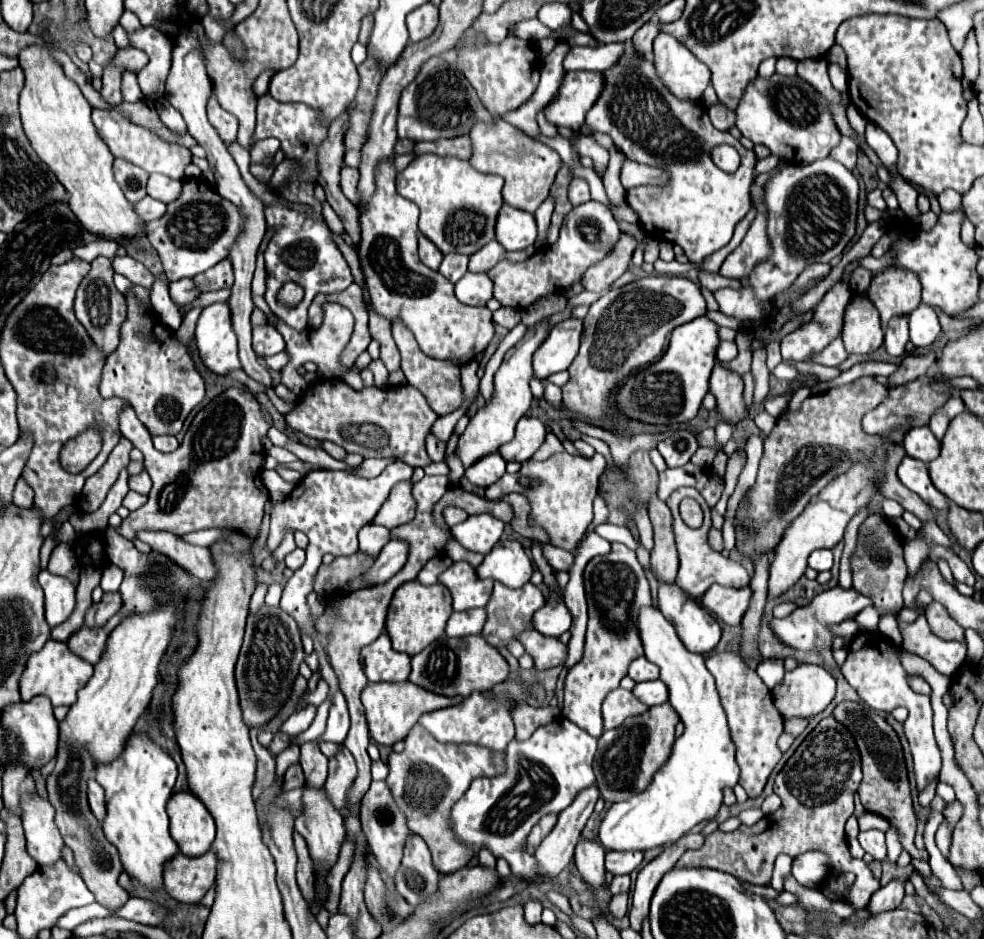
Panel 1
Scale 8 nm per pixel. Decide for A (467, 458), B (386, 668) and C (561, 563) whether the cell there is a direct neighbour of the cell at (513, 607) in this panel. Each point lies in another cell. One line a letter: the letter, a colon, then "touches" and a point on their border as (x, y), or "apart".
A: apart
B: apart
C: apart

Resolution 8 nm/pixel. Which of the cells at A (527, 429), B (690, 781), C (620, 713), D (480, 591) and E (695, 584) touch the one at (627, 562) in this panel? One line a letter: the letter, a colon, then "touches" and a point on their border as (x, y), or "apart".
A: apart
B: touches (638, 628)
C: touches (601, 706)
D: apart
E: apart

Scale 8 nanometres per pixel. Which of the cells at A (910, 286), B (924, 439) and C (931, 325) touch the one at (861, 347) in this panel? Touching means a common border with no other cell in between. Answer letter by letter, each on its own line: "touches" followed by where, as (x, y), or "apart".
A: touches (875, 311)
B: apart
C: apart

